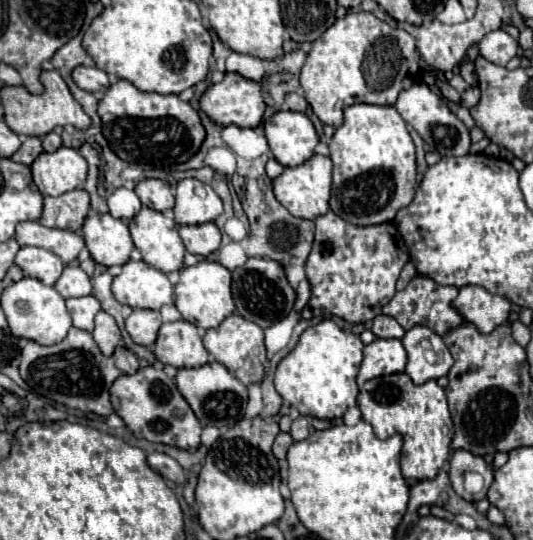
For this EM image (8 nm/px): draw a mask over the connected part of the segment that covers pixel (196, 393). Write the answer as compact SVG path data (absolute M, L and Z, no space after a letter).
M207 363L197 369L179 369L177 389L183 393L185 401L191 405L201 425L231 427L243 419L247 409L247 387L233 377L221 363Z

